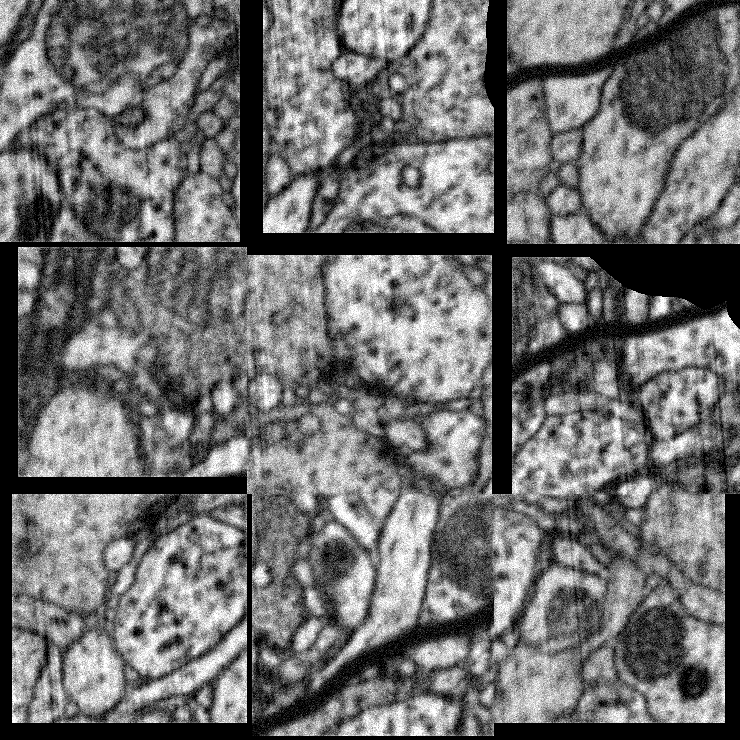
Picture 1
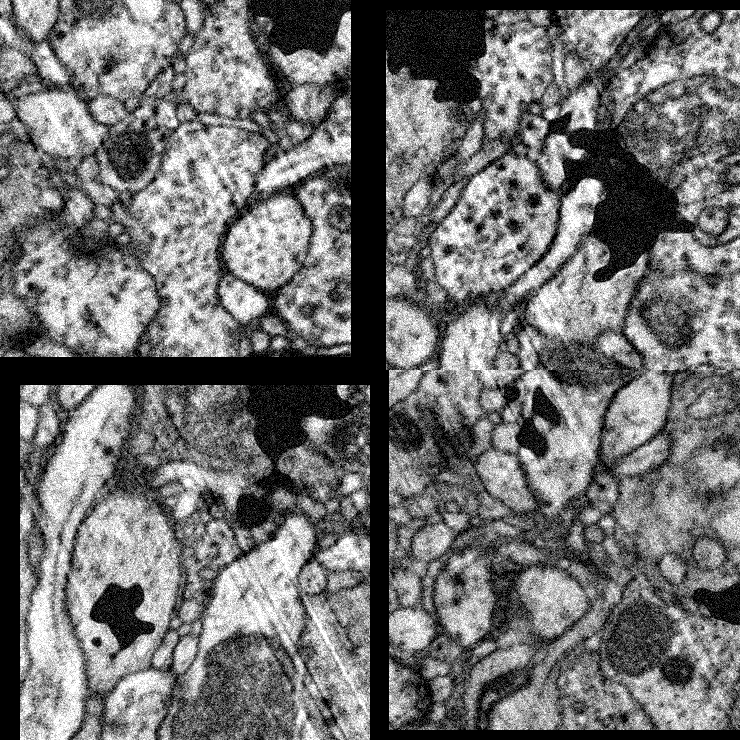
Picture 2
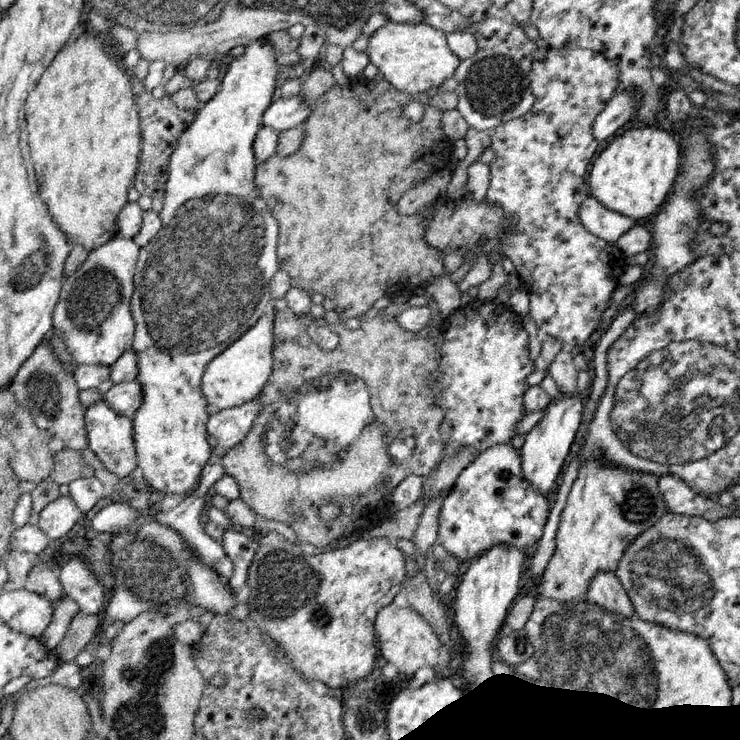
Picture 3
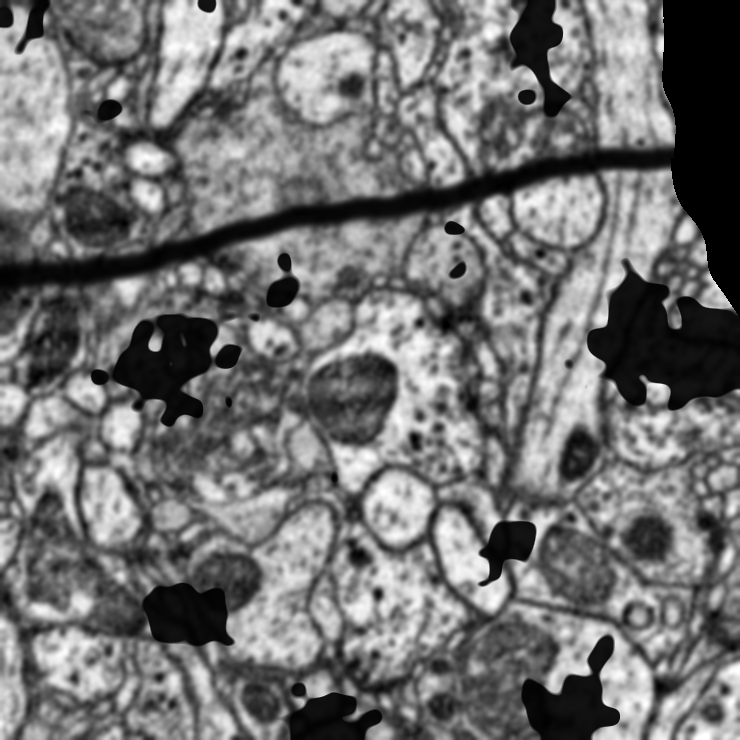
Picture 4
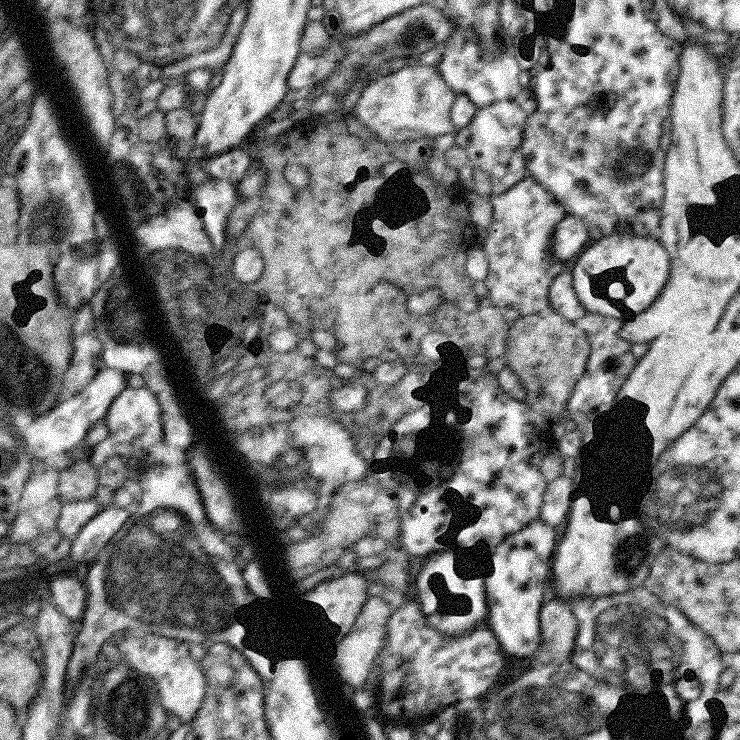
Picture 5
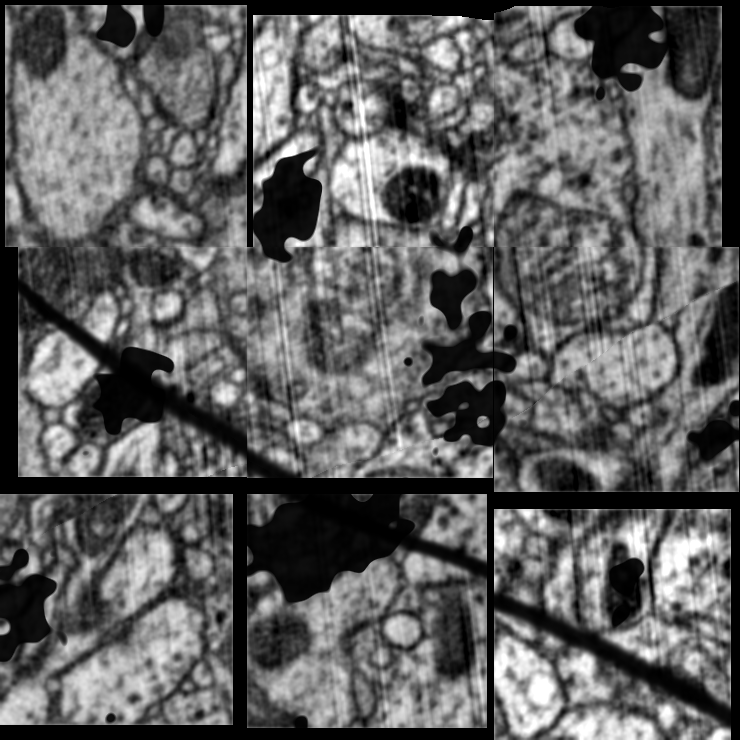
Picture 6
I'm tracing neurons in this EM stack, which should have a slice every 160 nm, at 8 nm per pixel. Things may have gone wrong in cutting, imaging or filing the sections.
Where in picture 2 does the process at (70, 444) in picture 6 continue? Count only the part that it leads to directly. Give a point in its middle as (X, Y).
(501, 472)

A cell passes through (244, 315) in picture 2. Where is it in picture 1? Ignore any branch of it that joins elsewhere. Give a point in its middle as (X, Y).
(358, 70)

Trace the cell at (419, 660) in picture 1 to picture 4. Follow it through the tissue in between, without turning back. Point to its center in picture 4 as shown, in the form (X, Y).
(320, 79)

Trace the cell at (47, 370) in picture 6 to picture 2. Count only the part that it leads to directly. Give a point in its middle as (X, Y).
(134, 713)

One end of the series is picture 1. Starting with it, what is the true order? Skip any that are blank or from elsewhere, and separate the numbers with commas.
1, 2, 3, 5, 4, 6

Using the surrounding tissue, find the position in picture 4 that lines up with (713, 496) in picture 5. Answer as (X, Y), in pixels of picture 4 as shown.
(640, 416)

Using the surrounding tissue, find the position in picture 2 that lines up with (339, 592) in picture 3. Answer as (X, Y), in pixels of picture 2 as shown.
(707, 645)

